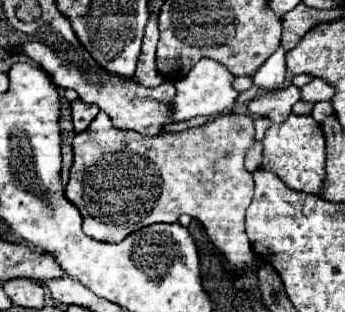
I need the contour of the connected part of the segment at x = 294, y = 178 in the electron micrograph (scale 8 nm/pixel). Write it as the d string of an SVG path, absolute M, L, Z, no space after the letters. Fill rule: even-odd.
M290 115L280 125L270 125L262 139L262 169L278 175L288 187L302 193L320 195L324 183L324 161L326 161L326 145L324 131L320 123L314 121L312 115Z

